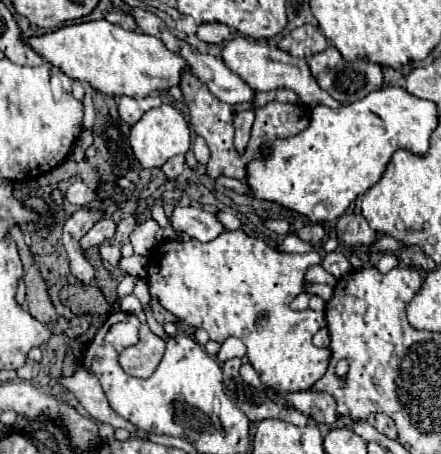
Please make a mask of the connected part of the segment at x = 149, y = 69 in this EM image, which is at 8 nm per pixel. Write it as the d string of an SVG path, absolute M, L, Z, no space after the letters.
M106 19L62 27L42 37L28 37L28 45L70 79L86 81L92 89L108 97L148 97L150 93L168 91L180 85L180 75L188 69L186 61L166 49L158 37L126 31Z

